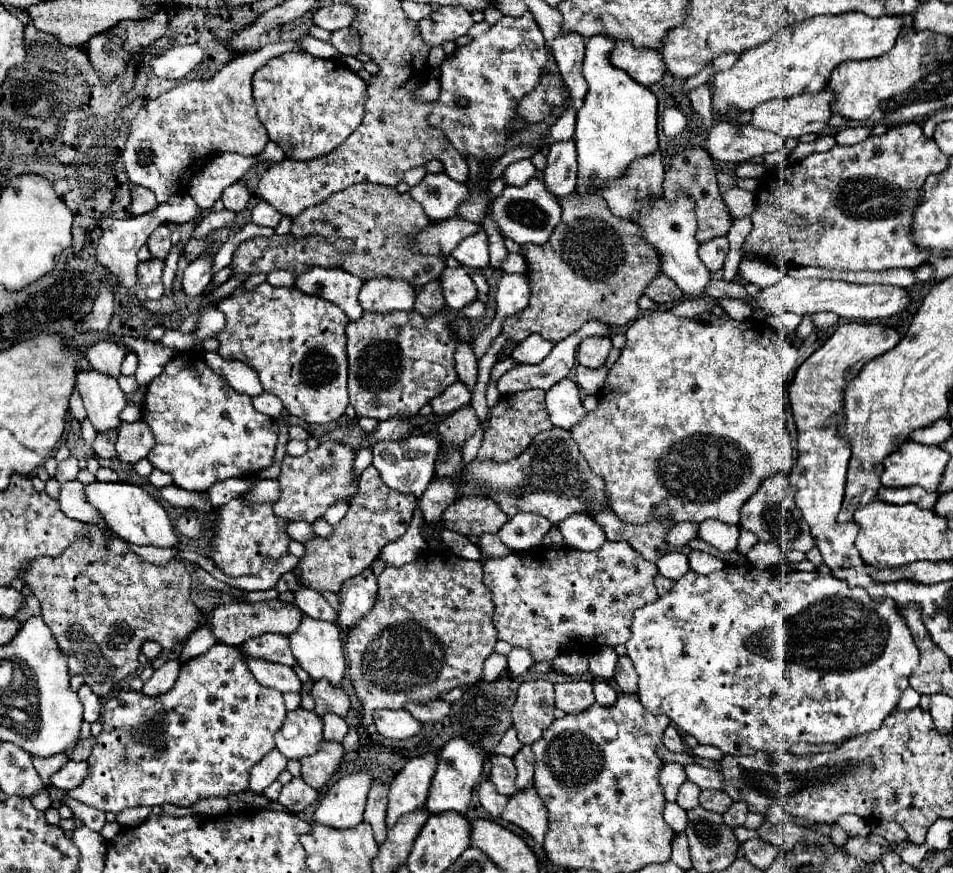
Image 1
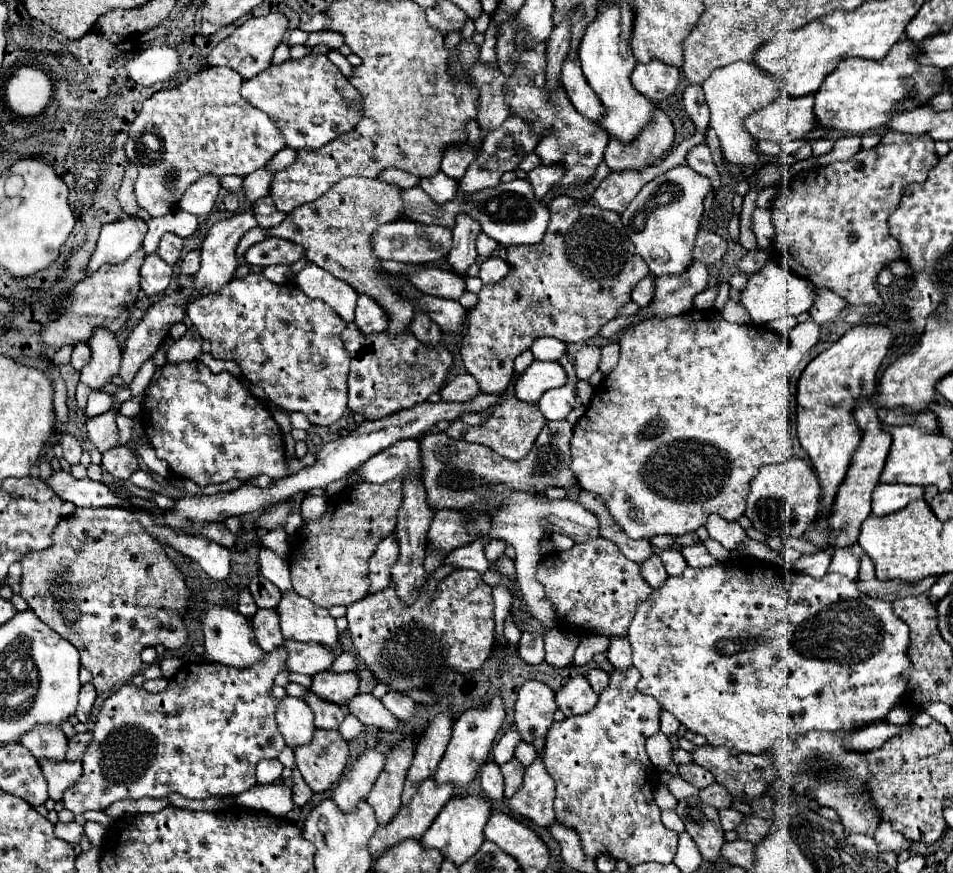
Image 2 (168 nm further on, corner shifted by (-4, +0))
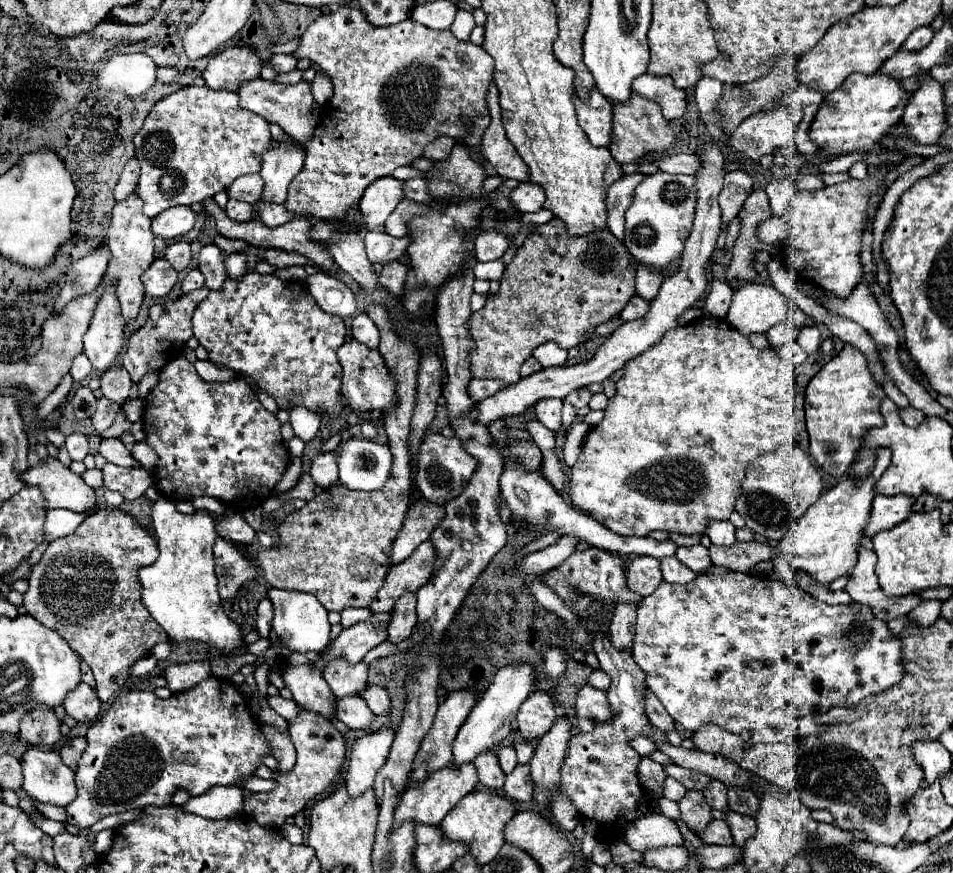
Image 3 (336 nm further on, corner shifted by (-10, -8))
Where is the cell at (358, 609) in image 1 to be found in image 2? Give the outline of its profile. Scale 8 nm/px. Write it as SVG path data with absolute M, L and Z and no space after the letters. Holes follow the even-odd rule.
M389 535L389 537L385 537L385 541L381 541L377 551L369 559L369 583L371 583L369 585L369 595L379 593L379 591L389 587L391 567L395 565L397 557L399 557L397 539L395 539L395 535Z

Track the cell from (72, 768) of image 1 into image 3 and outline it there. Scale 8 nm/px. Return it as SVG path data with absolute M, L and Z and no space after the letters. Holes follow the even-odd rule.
M31 745L21 757L21 765L21 787L29 797L61 807L69 805L77 797L73 771L63 765L57 751Z

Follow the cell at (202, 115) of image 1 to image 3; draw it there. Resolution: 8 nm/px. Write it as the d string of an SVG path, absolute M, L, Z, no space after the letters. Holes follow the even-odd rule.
M183 87L183 89L179 89L179 91L175 91L175 93L167 95L167 97L163 97L161 101L155 103L155 107L151 109L151 113L149 113L149 117L145 119L143 127L141 127L139 133L135 135L135 157L137 157L139 163L141 163L139 195L141 195L143 201L145 201L143 211L145 211L149 217L155 217L155 215L159 215L161 211L165 211L165 209L169 209L169 207L181 205L183 199L207 199L207 197L213 197L213 195L219 193L221 189L229 189L229 185L231 185L237 177L247 175L247 173L259 173L259 171L261 171L261 155L263 155L263 151L265 151L265 145L269 145L269 143L271 143L269 123L267 123L263 117L259 117L259 115L255 115L255 113L251 113L251 111L247 111L247 109L241 109L241 107L239 107L239 97L237 97L237 93L233 93L233 91L211 91L211 89L207 89L207 87Z

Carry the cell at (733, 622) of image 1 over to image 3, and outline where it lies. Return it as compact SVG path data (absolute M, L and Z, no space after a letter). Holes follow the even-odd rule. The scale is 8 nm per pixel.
M699 573L691 583L685 585L673 585L665 583L659 585L651 595L643 597L643 601L637 607L637 627L635 627L635 639L633 639L633 657L635 663L641 667L647 679L647 687L659 697L667 713L675 719L675 723L683 725L687 731L699 731L703 727L703 721L715 723L731 733L751 731L749 743L777 743L787 741L791 737L809 737L823 733L827 725L819 725L817 719L827 713L833 705L843 707L855 707L861 699L867 695L879 693L889 689L891 685L899 683L903 677L903 665L901 665L901 641L893 637L885 621L879 621L877 617L871 617L871 609L851 603L851 605L827 605L823 601L817 601L813 595L799 591L799 589L787 589L787 585L771 579L771 577L759 577L749 573Z

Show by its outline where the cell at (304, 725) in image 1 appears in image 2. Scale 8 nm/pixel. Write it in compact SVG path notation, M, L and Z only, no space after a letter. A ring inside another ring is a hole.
M285 697L277 707L277 725L285 739L285 745L297 749L301 745L309 745L315 733L315 715L303 699Z

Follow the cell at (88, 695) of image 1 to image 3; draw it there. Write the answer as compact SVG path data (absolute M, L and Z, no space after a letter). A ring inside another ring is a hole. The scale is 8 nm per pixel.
M81 683L77 689L67 693L63 707L65 707L65 713L75 721L91 723L97 719L101 711L101 701L97 699L97 693L89 685Z

